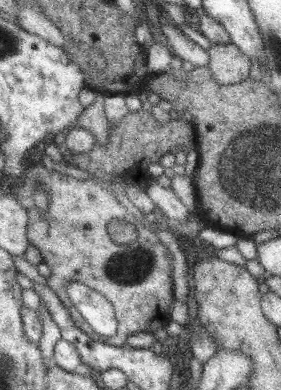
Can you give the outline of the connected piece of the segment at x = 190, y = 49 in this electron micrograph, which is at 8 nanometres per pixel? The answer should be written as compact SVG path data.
M161 25L161 31L173 49L173 53L182 61L189 61L196 67L207 66L209 54L207 50L193 42L182 29L175 25Z

